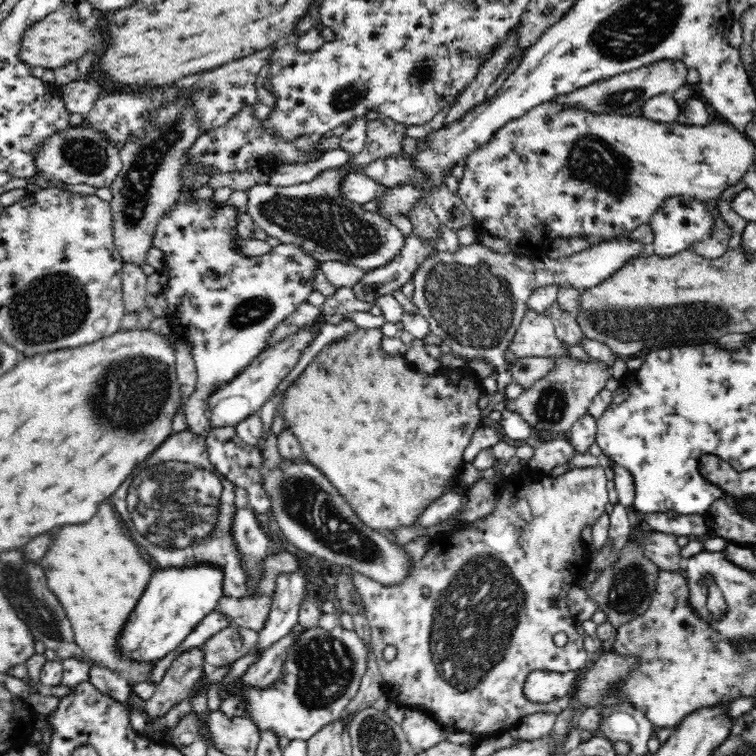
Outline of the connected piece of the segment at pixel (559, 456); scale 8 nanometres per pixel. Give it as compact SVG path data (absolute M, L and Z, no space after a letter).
M566 438L550 439L534 448L534 456L524 462L524 467L549 472L556 466L565 465L574 455L574 449Z

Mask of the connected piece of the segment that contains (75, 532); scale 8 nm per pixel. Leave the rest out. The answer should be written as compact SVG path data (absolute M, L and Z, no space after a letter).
M100 504L100 510L90 522L60 528L54 534L54 544L42 558L42 566L48 574L48 586L52 586L52 592L56 592L72 622L76 645L91 663L118 673L132 685L151 682L158 661L130 659L120 651L120 635L150 582L152 568L142 558L138 546L126 536L114 508Z

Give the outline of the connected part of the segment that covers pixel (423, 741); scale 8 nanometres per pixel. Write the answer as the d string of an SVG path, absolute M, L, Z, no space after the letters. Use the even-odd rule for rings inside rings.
M406 709L401 725L409 744L418 752L427 751L446 741L447 732L432 716L418 709Z

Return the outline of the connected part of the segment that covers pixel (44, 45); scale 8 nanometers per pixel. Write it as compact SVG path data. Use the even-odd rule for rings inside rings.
M64 5L61 10L51 12L23 34L19 57L31 68L43 66L45 69L56 70L70 62L77 62L87 52L103 52L104 36L98 24L93 27L84 25L76 11L76 6Z

